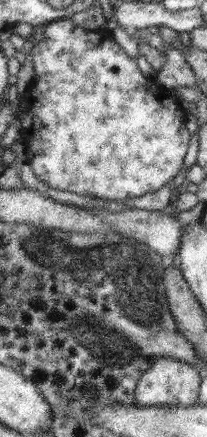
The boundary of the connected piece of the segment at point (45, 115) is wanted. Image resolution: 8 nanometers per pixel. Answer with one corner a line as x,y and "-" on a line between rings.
59,19
49,22
42,27
43,39
37,44
30,43
24,51
29,51
31,56
35,75
31,80
30,86
25,94
20,95
19,114
17,120
20,126
21,142
25,144
25,155
27,163
33,175
45,183
47,187
59,189
59,191
71,191
77,195
89,197
98,197
102,200
111,199
111,201
122,202
134,197
141,197
146,193
153,193
162,188
177,174
182,167
183,156
187,149
190,133
185,129
186,115
180,110
177,99
168,95
168,90
160,86
153,78
147,78
136,66
135,60
129,58
115,43
111,37
103,37
94,31
87,31
70,20

